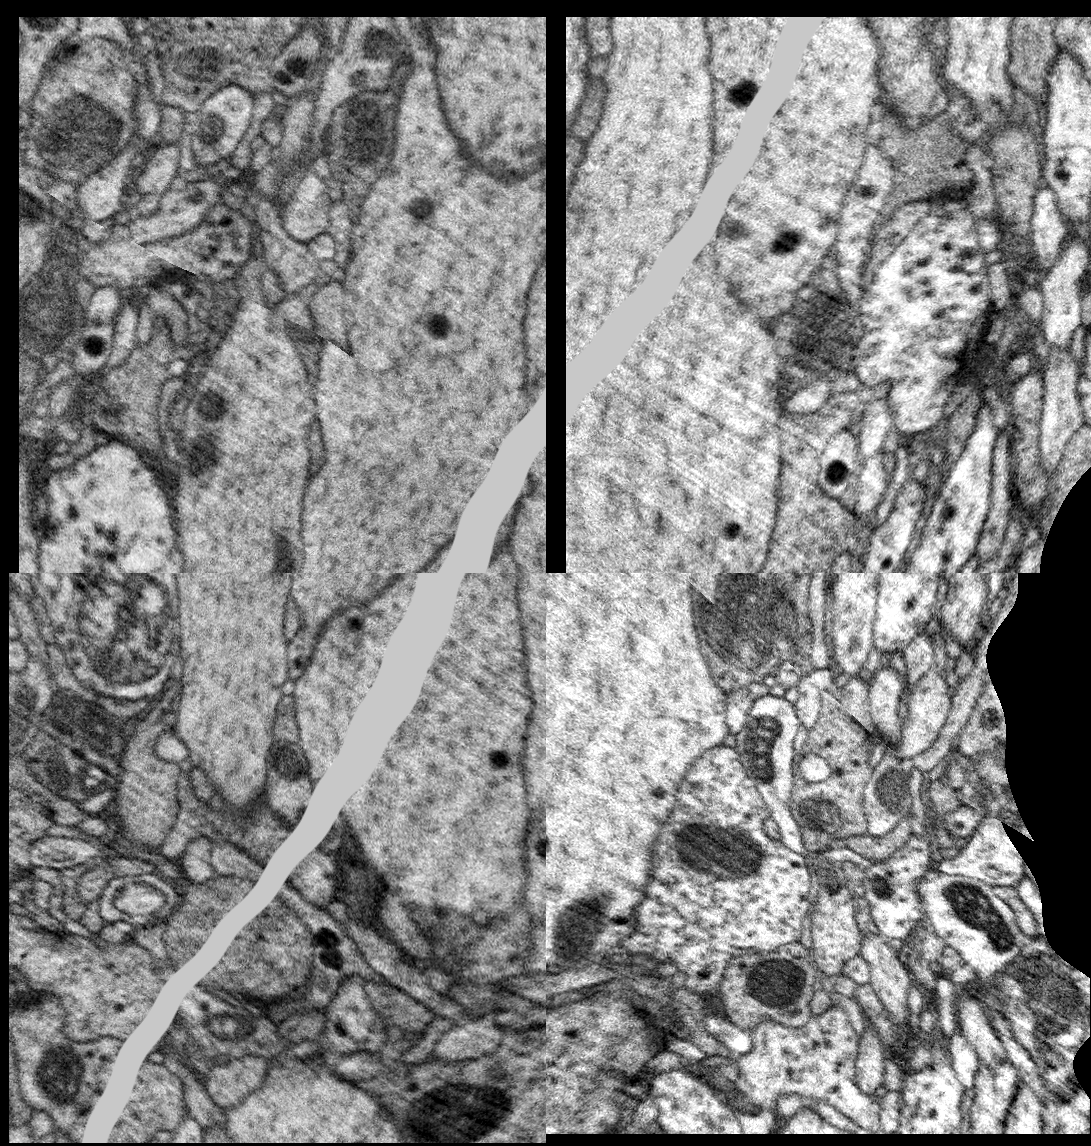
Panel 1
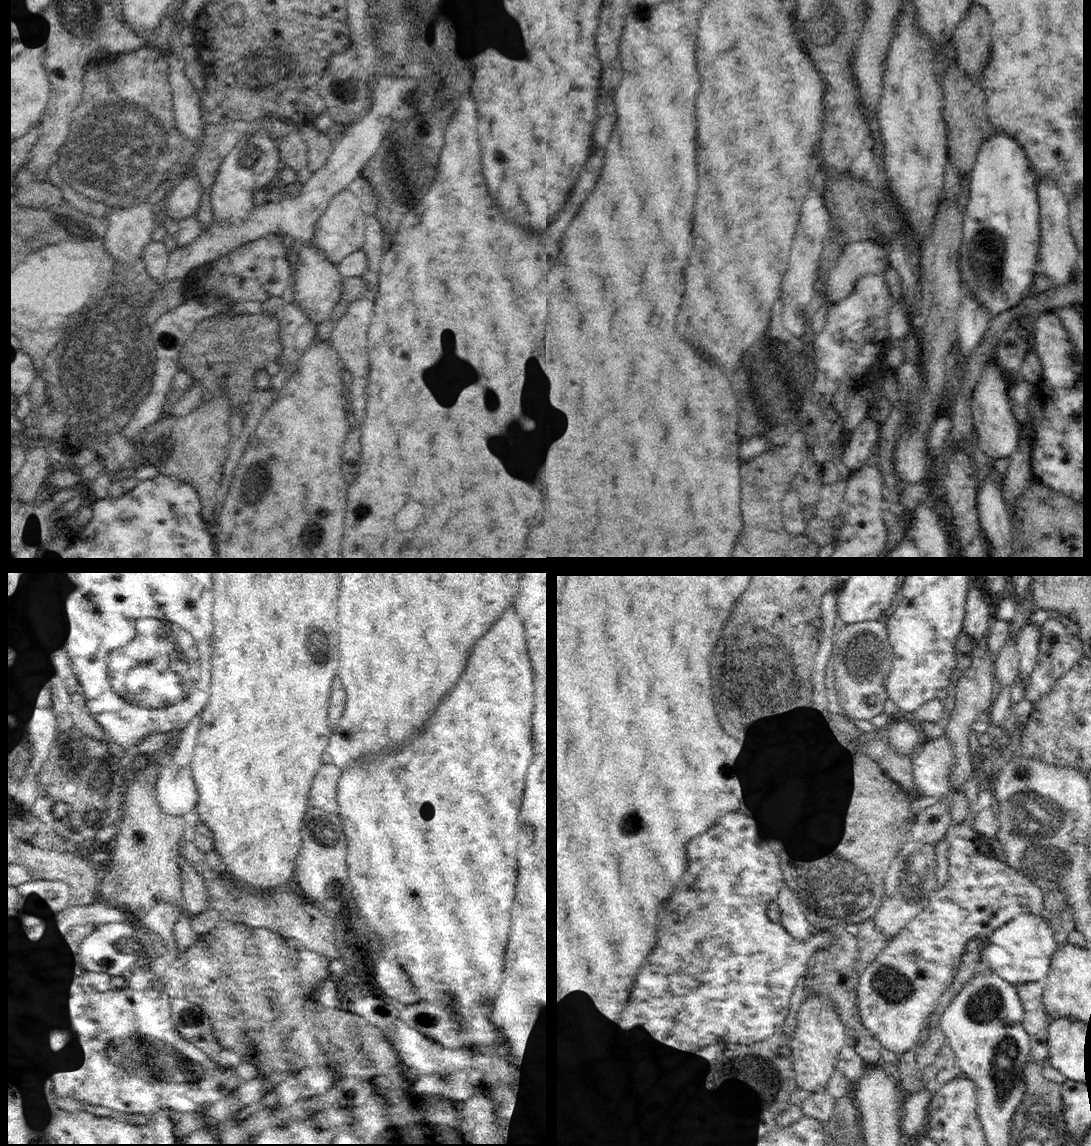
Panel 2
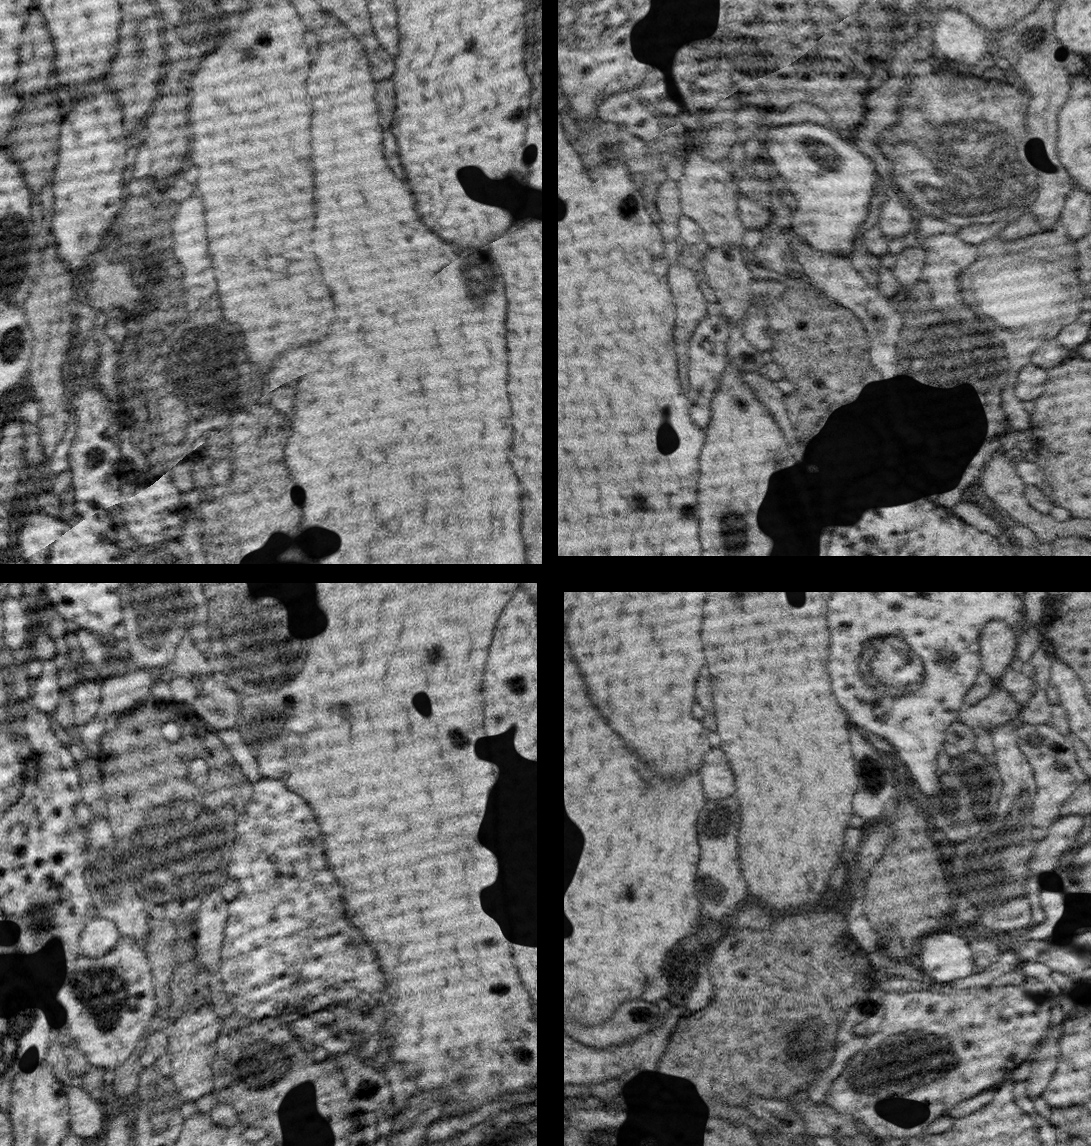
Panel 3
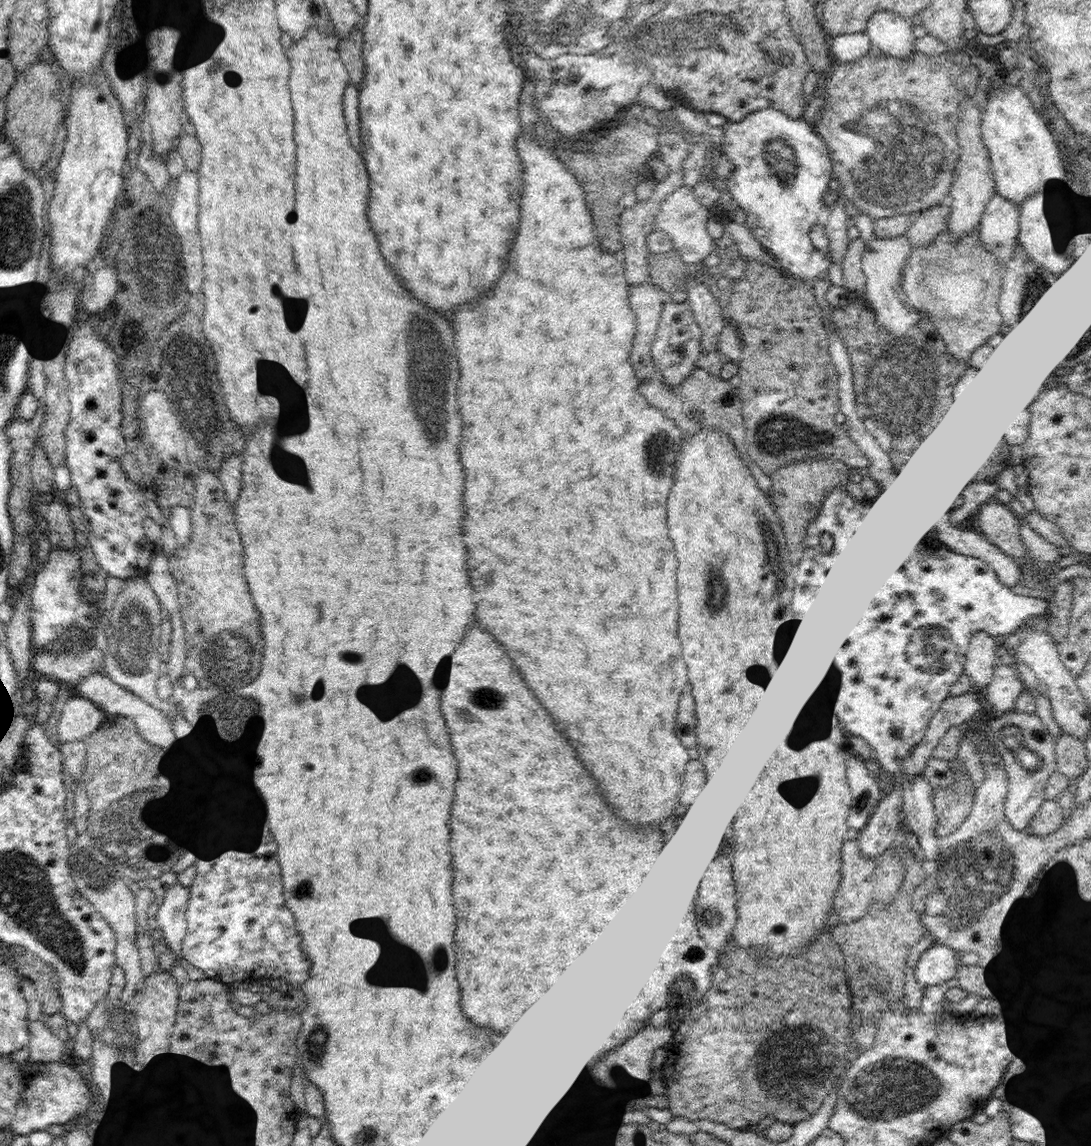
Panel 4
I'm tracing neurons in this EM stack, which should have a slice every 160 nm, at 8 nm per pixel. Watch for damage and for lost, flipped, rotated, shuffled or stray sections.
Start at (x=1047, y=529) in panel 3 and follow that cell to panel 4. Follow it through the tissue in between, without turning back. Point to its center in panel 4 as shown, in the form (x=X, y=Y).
(x=1000, y=524)

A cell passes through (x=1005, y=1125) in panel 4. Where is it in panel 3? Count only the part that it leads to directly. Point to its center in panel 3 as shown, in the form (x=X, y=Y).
(x=1042, y=1069)

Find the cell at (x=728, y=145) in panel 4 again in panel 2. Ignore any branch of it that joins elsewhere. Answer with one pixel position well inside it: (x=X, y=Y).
(x=251, y=163)

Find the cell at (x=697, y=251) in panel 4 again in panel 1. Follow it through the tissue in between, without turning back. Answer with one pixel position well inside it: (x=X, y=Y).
(x=305, y=217)

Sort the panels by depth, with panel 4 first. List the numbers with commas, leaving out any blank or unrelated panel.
4, 3, 2, 1

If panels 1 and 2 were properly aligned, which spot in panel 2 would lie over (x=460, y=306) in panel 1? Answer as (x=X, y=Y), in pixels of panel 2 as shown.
(x=481, y=323)

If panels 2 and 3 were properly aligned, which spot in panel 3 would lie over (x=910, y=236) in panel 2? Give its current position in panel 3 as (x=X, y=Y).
(x=87, y=219)

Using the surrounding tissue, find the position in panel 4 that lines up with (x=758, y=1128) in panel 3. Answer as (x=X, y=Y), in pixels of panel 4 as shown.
(x=749, y=1144)

